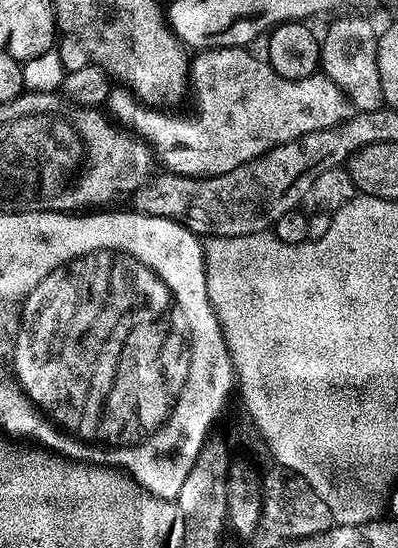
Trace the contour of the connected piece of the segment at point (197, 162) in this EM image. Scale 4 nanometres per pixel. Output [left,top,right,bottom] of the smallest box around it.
[107,46,355,176]

